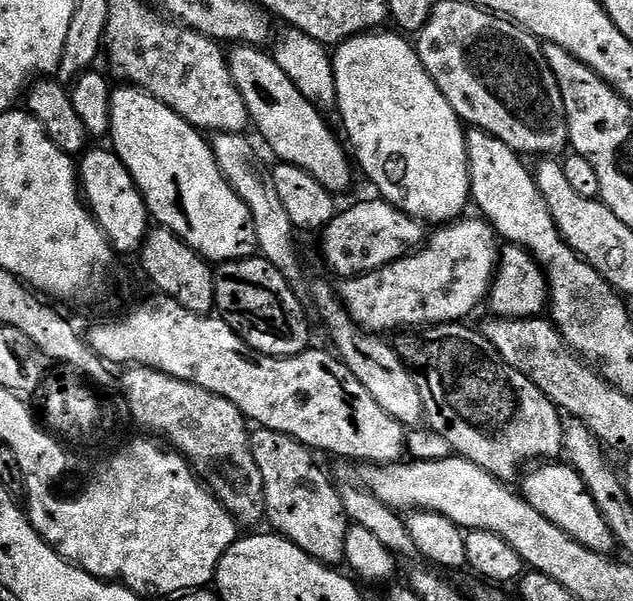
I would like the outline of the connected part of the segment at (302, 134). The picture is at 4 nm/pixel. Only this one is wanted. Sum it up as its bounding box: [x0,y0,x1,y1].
[226,46,352,194]

